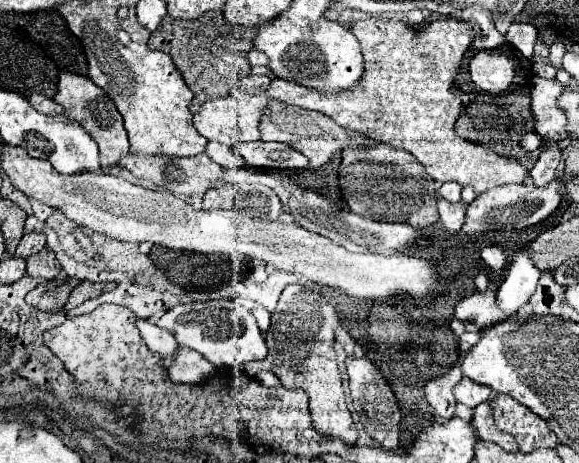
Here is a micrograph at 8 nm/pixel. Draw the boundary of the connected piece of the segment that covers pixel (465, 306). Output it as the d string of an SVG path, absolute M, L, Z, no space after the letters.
M489 284L489 290L485 294L471 294L457 302L455 306L455 318L461 322L473 322L479 330L483 330L489 324L499 322L505 318L501 310L497 310L495 304L495 284Z

